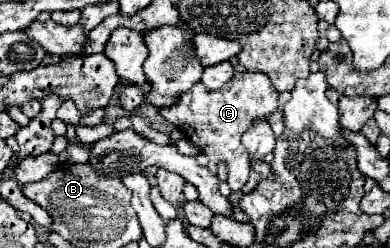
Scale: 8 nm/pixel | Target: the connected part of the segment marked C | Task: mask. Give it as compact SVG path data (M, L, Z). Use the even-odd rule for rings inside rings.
M244 71L234 73L234 77L220 91L206 91L202 83L196 83L190 91L186 91L178 103L170 109L158 109L162 117L174 123L178 129L186 133L186 137L202 151L212 163L228 163L228 185L232 191L240 191L248 181L250 161L246 157L244 147L240 145L240 137L252 127L254 121L264 119L278 109L278 93L272 89L272 83L266 73L260 71Z

